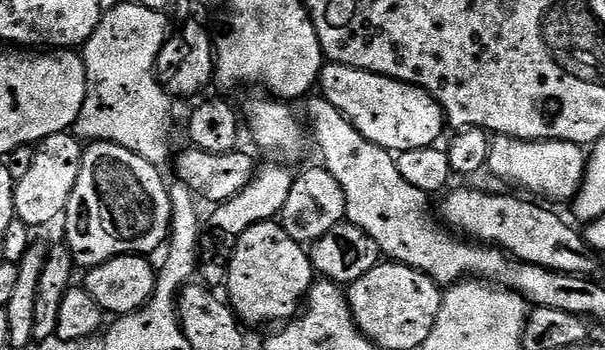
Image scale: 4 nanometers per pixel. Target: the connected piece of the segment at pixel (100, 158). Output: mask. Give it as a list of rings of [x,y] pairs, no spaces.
[[[94,141],[83,150],[82,164],[80,165],[80,177],[76,177],[76,189],[72,189],[72,197],[68,197],[68,205],[66,206],[66,214],[64,216],[64,224],[66,223],[66,239],[65,246],[70,248],[75,264],[79,268],[89,269],[96,265],[104,265],[104,261],[112,261],[121,255],[144,255],[153,256],[153,251],[163,246],[170,237],[170,222],[172,221],[172,205],[170,204],[170,189],[167,180],[162,180],[162,175],[155,164],[144,161],[144,157],[140,157],[136,153],[132,153],[128,149],[124,149],[115,143],[104,143]]]

